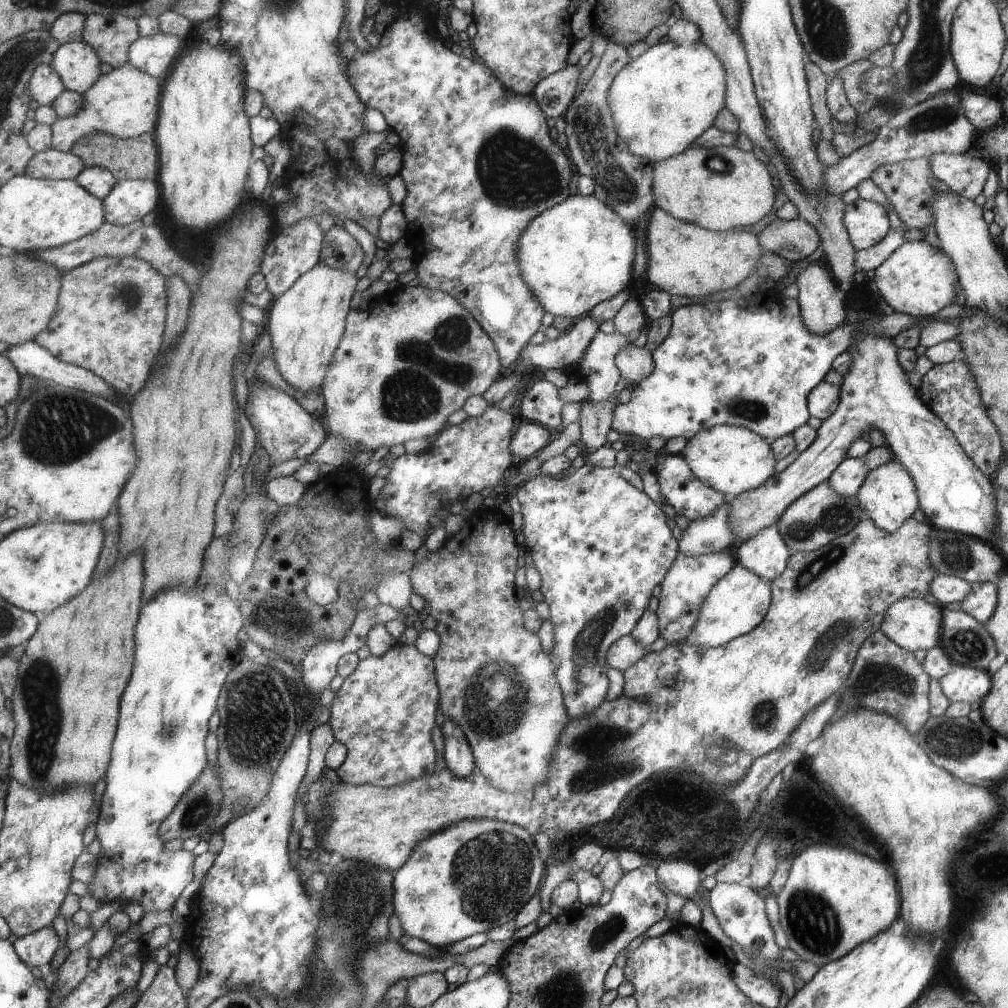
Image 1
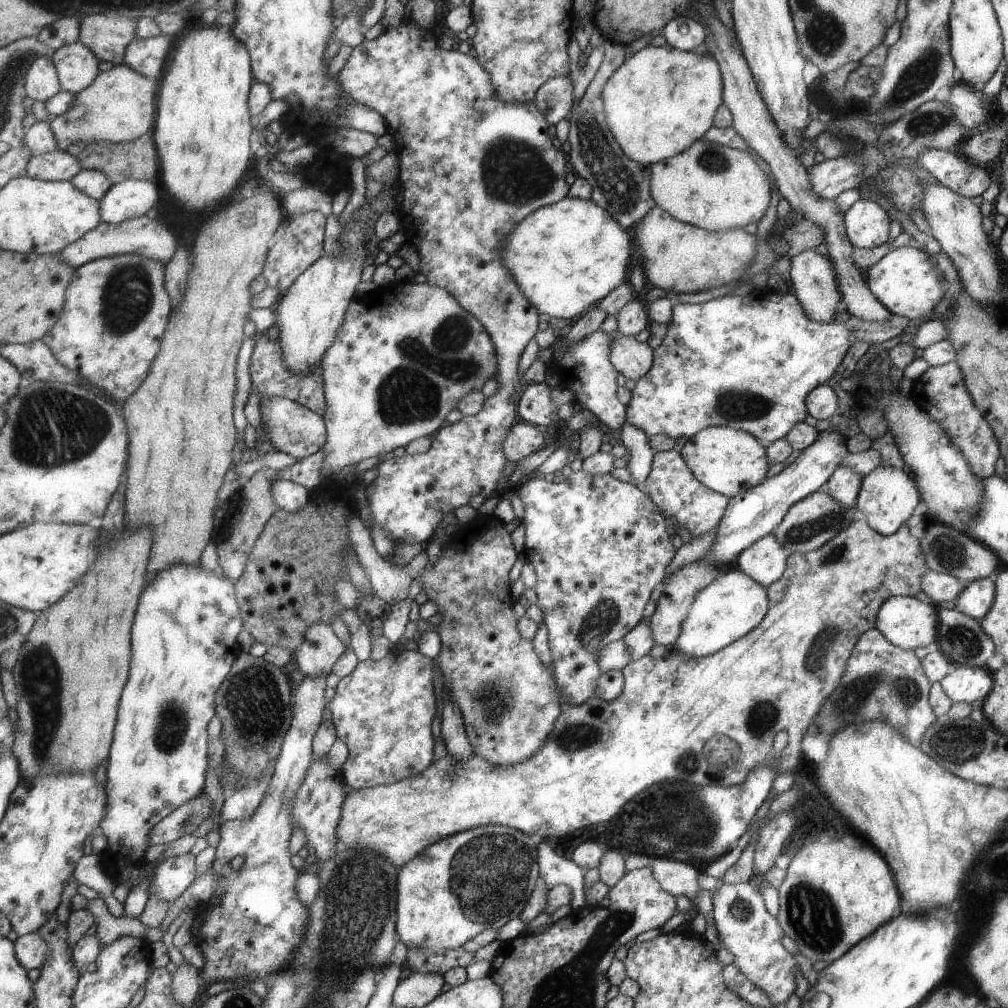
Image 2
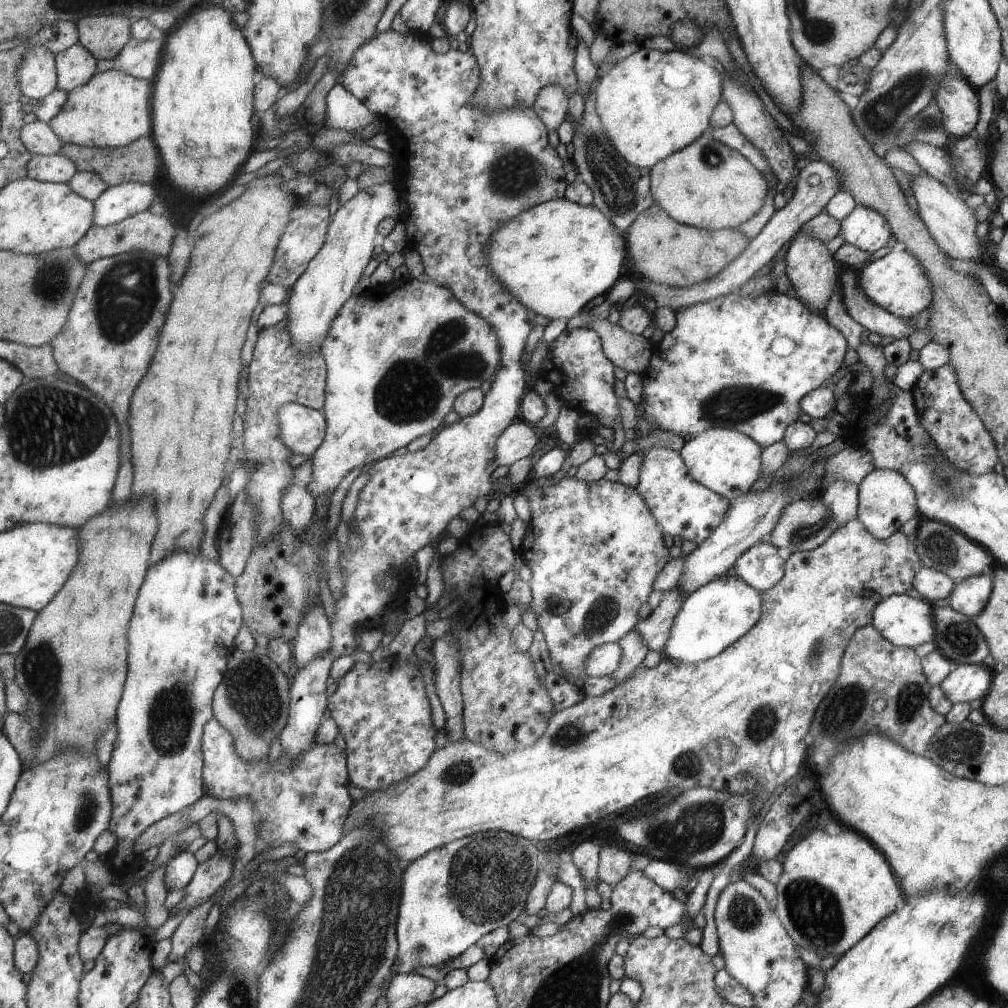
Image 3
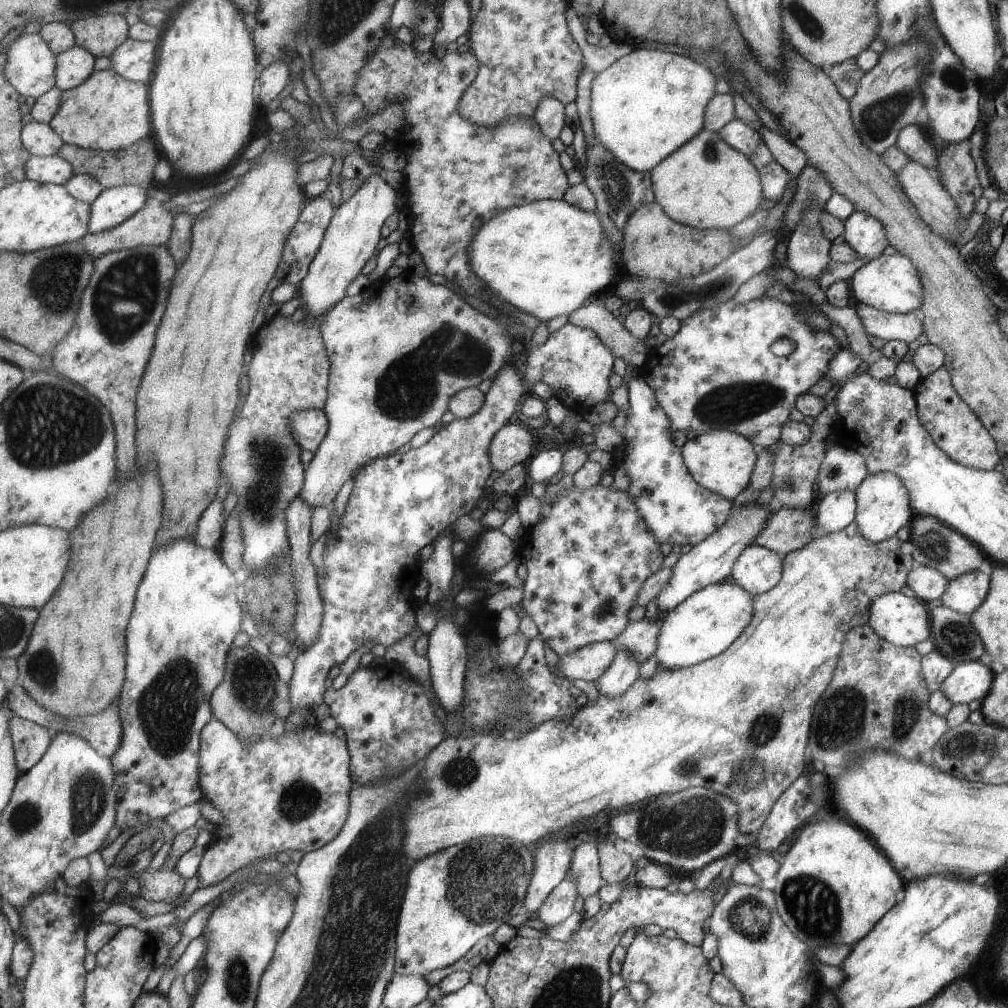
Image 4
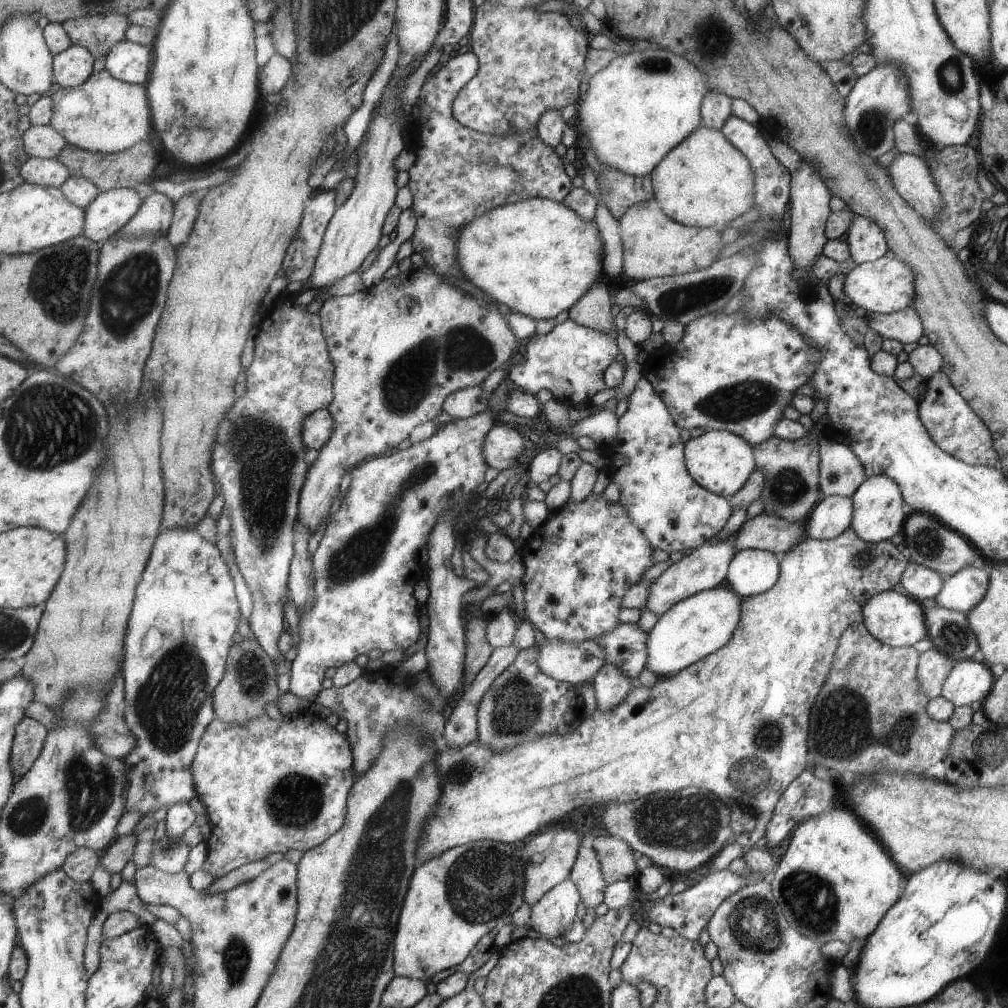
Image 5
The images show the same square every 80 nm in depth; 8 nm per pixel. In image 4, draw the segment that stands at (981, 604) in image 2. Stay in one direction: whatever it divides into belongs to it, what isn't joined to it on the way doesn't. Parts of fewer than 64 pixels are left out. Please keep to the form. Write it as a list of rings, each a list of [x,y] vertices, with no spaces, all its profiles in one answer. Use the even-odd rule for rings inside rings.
[[[969,571],[948,581],[947,589],[940,599],[951,610],[970,615],[984,601],[989,589],[987,574]]]

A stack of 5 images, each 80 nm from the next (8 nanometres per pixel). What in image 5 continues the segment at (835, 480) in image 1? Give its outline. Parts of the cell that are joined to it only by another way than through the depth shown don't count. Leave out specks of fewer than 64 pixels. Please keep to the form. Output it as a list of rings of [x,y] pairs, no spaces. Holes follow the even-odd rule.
[[[831,495],[817,502],[806,520],[805,538],[832,539],[850,526],[853,507],[850,497]]]

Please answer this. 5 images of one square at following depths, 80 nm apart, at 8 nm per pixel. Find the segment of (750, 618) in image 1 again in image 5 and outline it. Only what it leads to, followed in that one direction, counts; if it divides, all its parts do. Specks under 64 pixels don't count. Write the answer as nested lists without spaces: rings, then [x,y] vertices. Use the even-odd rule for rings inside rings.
[[[711,587],[673,605],[671,609],[659,615],[650,629],[646,648],[648,658],[645,667],[657,677],[674,675],[686,666],[700,661],[709,653],[715,653],[732,638],[741,622],[741,602],[743,596],[733,589]]]

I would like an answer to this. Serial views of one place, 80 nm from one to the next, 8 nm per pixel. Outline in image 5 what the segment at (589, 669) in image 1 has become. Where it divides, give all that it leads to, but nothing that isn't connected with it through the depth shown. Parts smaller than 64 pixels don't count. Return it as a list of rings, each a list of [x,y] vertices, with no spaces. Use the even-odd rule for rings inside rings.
[[[589,493],[582,501],[566,502],[558,510],[548,512],[546,519],[524,540],[521,562],[523,562],[525,567],[524,575],[520,578],[524,588],[523,616],[530,621],[531,625],[542,632],[545,639],[551,639],[562,643],[580,643],[581,641],[591,641],[592,639],[601,637],[605,633],[616,628],[615,624],[617,624],[619,602],[622,602],[622,597],[628,592],[629,588],[635,585],[635,582],[639,582],[641,574],[653,564],[651,547],[645,534],[643,534],[629,518],[628,510],[619,501],[610,503],[606,501],[601,494],[594,495],[593,493]]]

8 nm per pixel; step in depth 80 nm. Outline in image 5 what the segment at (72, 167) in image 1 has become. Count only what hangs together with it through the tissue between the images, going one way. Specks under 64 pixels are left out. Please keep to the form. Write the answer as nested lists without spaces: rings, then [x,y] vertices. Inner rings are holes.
[[[30,157],[21,169],[27,183],[44,187],[60,187],[72,176],[72,170],[58,158]]]

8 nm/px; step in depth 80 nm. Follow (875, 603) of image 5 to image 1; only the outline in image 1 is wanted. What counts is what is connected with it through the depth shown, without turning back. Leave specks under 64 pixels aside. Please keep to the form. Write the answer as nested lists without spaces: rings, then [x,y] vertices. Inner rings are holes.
[[[903,597],[888,606],[879,629],[905,650],[929,650],[940,641],[941,615],[925,600]]]

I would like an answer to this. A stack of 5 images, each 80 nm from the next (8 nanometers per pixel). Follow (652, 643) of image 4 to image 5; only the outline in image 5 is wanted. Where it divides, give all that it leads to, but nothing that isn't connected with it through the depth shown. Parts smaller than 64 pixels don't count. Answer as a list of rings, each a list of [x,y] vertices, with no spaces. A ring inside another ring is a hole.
[[[621,623],[591,641],[595,641],[603,649],[604,664],[617,665],[635,684],[648,658],[647,640],[648,634],[637,623]]]

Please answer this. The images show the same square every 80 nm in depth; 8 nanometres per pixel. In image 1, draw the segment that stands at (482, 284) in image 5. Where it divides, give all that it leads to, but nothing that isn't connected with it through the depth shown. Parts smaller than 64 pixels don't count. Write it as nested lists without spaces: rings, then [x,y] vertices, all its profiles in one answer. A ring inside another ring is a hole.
[[[574,194],[532,218],[518,239],[517,256],[522,279],[541,302],[544,312],[576,320],[581,312],[589,312],[598,302],[607,301],[623,290],[621,286],[631,282],[635,238],[631,228],[609,205],[593,194]]]

